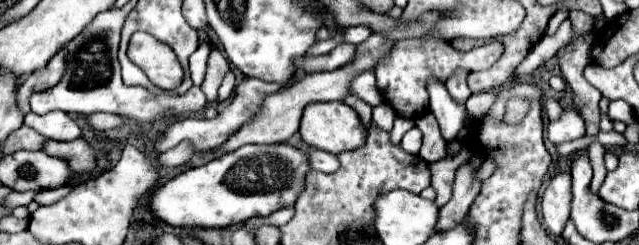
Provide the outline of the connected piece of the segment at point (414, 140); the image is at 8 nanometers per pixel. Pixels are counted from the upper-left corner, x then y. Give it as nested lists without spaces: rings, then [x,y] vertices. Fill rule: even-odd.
[[[414,126],[412,130],[408,130],[400,142],[400,146],[410,152],[410,154],[418,154],[420,152],[420,146],[422,146],[422,132]]]

